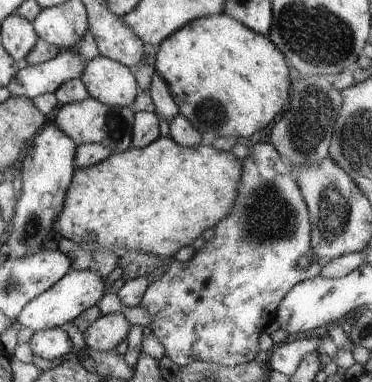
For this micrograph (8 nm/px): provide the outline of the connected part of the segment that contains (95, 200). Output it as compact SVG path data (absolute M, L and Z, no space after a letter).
M161 136L141 149L131 145L124 152L111 154L91 167L76 168L54 230L85 249L117 251L125 247L173 258L181 247L192 245L205 229L213 228L230 214L238 194L242 161L232 151L216 150L202 144L182 147L169 136Z

